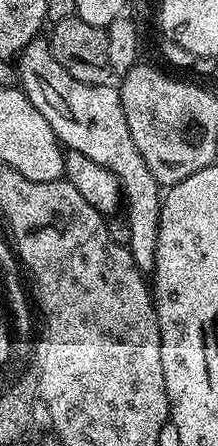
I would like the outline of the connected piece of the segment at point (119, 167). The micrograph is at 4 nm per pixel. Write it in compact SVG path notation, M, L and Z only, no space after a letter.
M45 37L35 38L16 59L16 78L22 89L32 100L36 112L48 120L52 132L66 150L75 150L88 160L96 160L108 172L117 176L122 186L126 226L130 229L128 249L136 268L143 272L153 271L156 264L156 240L162 211L163 191L158 181L148 172L144 156L132 144L132 132L128 132L128 120L124 120L122 95L113 85L93 86L84 84L72 76L54 59L49 41Z

